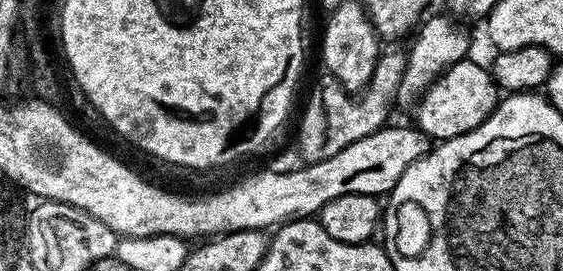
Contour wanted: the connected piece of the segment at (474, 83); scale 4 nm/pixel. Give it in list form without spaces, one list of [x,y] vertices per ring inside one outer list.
[[[474,59],[456,63],[447,73],[441,75],[430,85],[430,90],[423,95],[416,106],[418,132],[425,133],[427,138],[441,143],[456,135],[464,135],[494,114],[494,106],[500,100],[500,90],[494,83],[491,70],[477,65]]]

